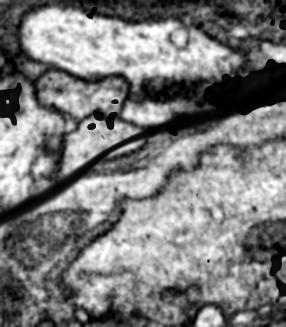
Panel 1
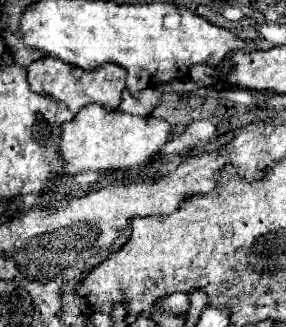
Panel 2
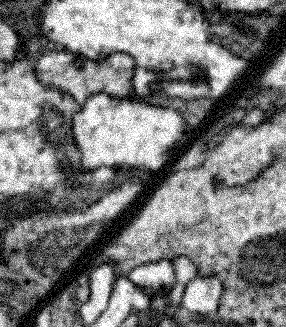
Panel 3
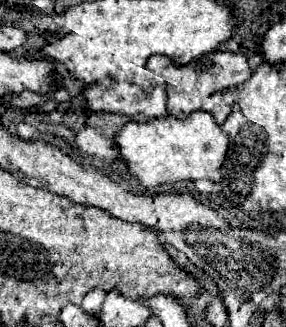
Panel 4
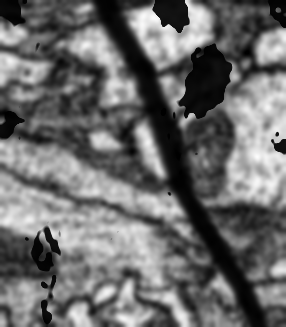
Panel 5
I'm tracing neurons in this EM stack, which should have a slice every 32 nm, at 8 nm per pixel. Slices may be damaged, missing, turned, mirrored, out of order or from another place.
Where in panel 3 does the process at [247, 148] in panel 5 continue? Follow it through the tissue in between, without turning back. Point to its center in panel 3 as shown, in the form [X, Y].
[18, 133]

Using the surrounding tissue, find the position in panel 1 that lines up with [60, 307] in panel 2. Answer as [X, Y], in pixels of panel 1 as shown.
[54, 293]

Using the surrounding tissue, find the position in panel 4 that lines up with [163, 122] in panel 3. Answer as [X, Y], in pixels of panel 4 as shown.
[140, 139]

